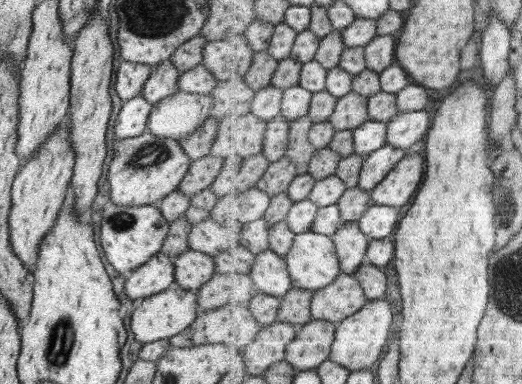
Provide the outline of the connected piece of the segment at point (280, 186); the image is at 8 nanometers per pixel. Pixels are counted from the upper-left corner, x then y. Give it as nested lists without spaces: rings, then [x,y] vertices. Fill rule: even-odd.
[[[290,157],[274,162],[264,179],[257,186],[269,192],[273,197],[289,192],[292,183],[300,176],[298,164]]]

